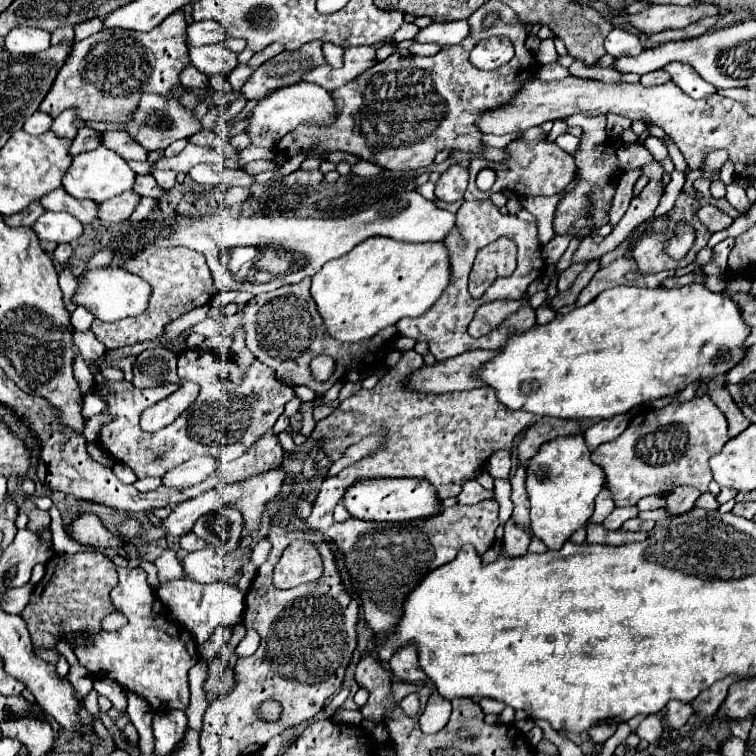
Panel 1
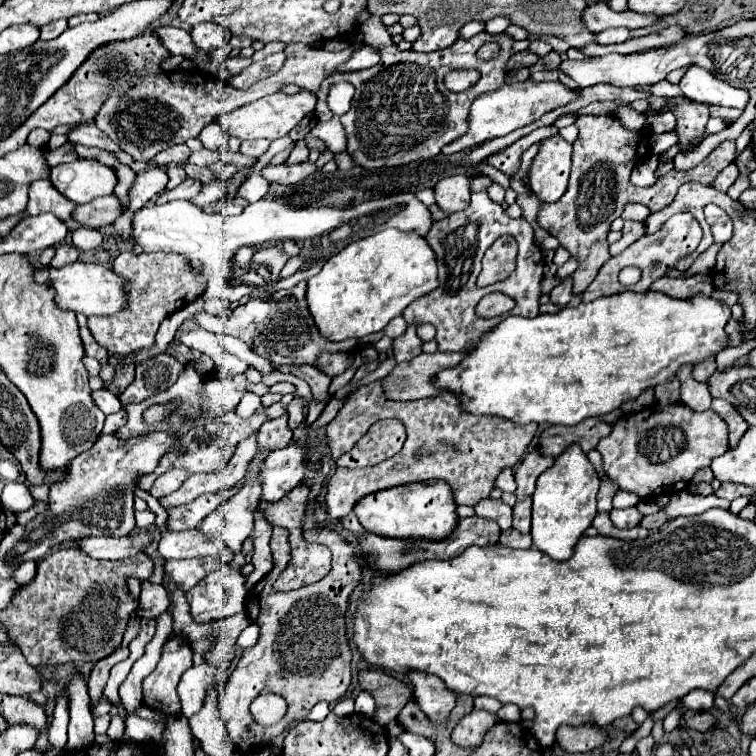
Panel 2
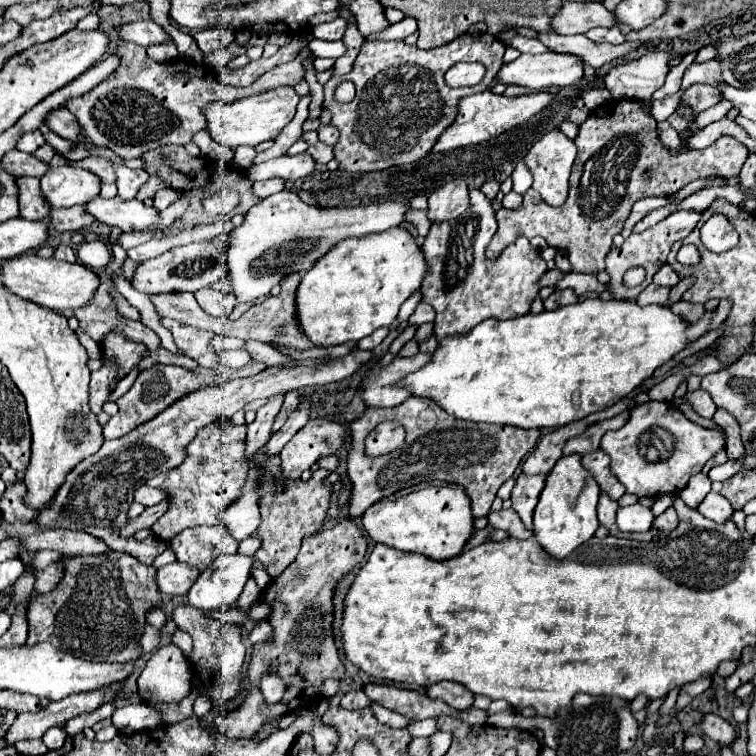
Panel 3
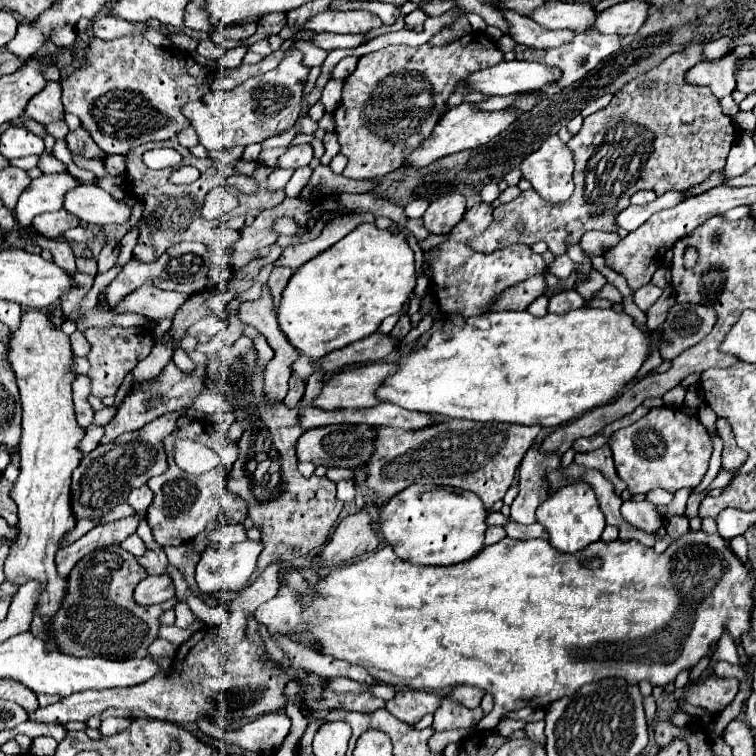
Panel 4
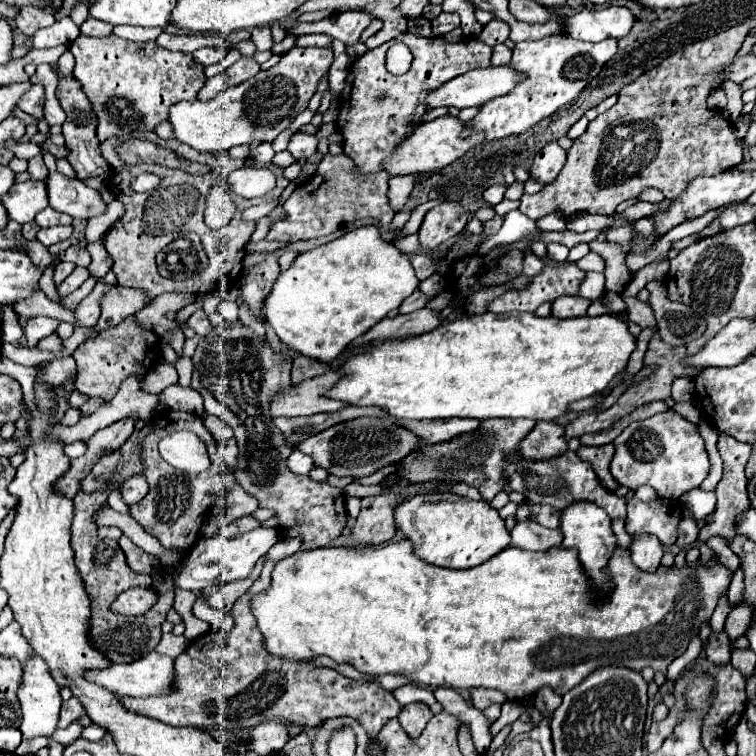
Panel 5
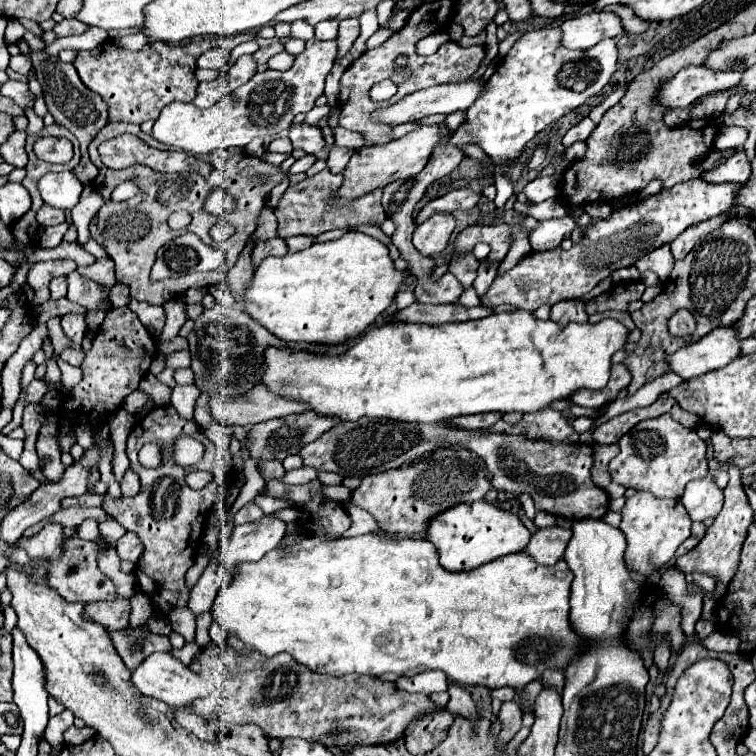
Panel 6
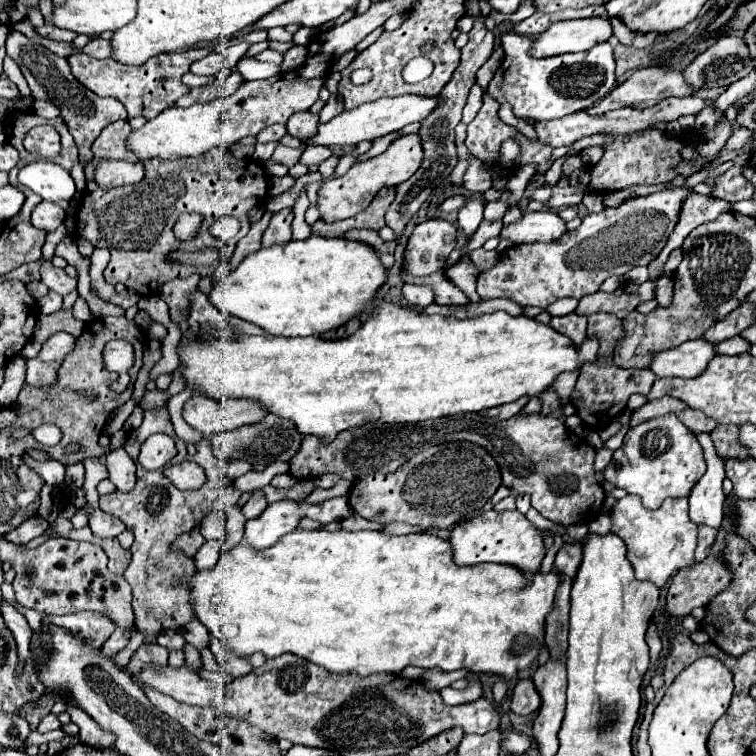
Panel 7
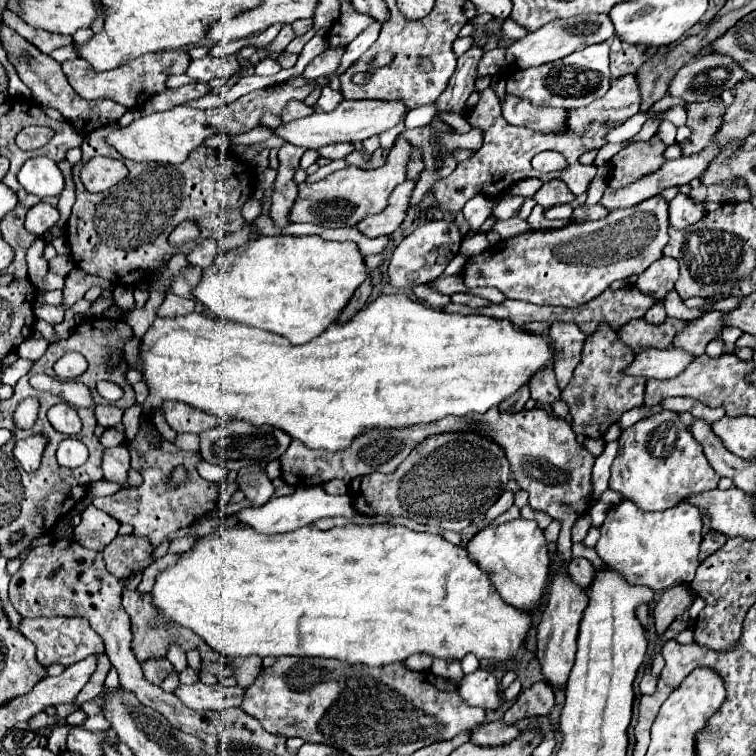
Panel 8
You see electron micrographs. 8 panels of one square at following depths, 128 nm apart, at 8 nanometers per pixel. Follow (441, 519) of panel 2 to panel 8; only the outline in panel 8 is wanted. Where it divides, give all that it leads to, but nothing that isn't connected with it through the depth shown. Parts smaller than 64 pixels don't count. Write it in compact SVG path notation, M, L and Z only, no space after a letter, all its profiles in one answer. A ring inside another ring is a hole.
M516 518L500 526L488 524L474 538L470 538L466 550L468 556L480 564L480 568L490 572L490 578L496 582L496 590L506 604L528 612L534 612L538 608L540 596L546 586L550 560L548 542L534 520Z

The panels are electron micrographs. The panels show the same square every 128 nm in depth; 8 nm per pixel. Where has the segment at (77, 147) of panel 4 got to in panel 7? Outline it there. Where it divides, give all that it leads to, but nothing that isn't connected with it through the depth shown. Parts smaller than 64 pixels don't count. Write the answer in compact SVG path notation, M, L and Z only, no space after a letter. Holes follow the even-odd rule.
M12 32L8 36L8 44L6 44L6 52L10 58L16 60L16 64L20 66L32 96L36 100L48 100L52 102L58 110L60 110L60 118L66 122L70 134L76 140L76 146L80 150L80 162L82 166L86 166L92 160L92 142L100 136L102 128L116 122L116 120L126 120L126 108L116 100L116 98L100 98L94 92L90 92L88 88L84 88L70 72L70 64L66 58L50 52L48 48L28 40L24 34L20 32Z

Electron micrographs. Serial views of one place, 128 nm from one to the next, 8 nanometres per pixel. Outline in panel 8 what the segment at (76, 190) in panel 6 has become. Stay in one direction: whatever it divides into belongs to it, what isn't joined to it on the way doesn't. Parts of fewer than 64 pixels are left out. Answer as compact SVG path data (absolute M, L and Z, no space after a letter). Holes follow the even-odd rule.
M36 156L24 162L18 172L18 182L26 192L40 198L60 196L64 190L64 176L58 164L46 156Z

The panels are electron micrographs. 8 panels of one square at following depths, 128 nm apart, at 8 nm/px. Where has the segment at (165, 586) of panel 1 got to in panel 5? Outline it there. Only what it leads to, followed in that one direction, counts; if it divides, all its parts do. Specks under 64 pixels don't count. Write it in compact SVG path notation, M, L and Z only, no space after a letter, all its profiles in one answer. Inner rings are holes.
M256 528L256 530L252 530L244 536L236 536L236 538L222 538L222 536L200 538L190 552L186 568L180 572L180 576L174 580L174 584L178 588L192 590L192 592L196 592L196 590L214 592L224 582L248 578L256 560L260 556L264 556L278 540L280 540L280 536L278 536L276 528Z

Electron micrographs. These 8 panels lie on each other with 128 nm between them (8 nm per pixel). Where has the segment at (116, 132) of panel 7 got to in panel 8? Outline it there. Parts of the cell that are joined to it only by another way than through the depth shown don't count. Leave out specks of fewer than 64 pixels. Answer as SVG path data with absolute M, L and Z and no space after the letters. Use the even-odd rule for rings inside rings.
M110 124L88 134L82 142L82 162L72 168L76 204L72 206L72 216L66 230L68 244L72 248L72 260L84 272L100 276L114 286L138 286L148 278L150 272L168 264L172 256L188 256L196 248L196 242L184 244L182 248L170 246L168 236L182 220L188 218L200 224L202 234L198 244L208 238L218 240L226 232L238 232L246 226L246 220L242 218L242 206L254 194L252 168L246 160L210 146L200 146L180 166L132 162L106 142L106 136L118 128L118 124ZM94 156L112 156L122 160L130 170L128 178L106 192L88 192L80 180L80 168Z

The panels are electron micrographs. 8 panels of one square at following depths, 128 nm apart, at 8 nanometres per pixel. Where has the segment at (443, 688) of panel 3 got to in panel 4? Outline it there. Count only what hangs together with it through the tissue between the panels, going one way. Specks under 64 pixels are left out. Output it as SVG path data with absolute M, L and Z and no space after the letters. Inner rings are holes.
M456 686L456 688L450 688L450 694L448 694L448 698L460 702L466 708L480 706L482 696L484 696L484 692L480 692L480 688L472 688L472 686Z

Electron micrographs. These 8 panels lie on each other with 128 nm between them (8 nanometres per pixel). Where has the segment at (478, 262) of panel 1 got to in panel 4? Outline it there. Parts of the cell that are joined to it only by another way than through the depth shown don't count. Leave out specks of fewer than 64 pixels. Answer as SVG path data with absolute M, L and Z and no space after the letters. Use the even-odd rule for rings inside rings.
M702 44L688 46L682 52L676 52L668 56L660 66L646 72L642 78L636 78L628 82L620 92L614 94L612 102L588 118L584 118L584 124L578 134L574 134L568 142L568 146L574 152L574 194L564 204L548 204L544 202L532 188L522 192L516 200L508 204L500 204L494 210L494 222L484 236L478 236L472 240L472 248L476 252L492 254L498 248L504 248L514 242L524 242L532 246L538 240L544 240L548 244L548 250L554 256L566 254L570 244L578 244L582 234L588 230L604 230L604 232L616 232L616 216L628 208L630 198L634 192L640 190L652 190L658 196L662 196L668 190L686 190L694 184L700 184L706 180L712 172L722 170L726 166L728 152L736 140L736 128L732 118L722 114L718 98L712 94L710 88L704 86L692 86L684 80L684 72L692 68L694 64L702 62ZM646 82L654 82L654 88L646 88ZM522 224L524 230L520 232L516 226Z

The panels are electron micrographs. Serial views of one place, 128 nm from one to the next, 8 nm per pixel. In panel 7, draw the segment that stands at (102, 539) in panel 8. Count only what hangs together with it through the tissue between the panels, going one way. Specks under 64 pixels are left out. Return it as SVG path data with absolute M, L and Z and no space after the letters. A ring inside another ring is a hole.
M86 458L84 460L84 468L86 468L86 480L84 480L84 490L86 490L86 496L98 496L96 492L96 484L104 478L108 478L108 470L106 470L106 464L98 458ZM94 508L94 514L90 518L90 530L94 536L100 536L100 538L116 538L126 528L114 516L108 516L108 514L100 512L98 508Z

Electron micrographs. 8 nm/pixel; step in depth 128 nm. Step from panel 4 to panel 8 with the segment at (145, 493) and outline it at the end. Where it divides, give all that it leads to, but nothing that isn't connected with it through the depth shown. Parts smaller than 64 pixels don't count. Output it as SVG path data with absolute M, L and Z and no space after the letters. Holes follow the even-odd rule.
M116 446L104 452L104 462L102 462L102 470L104 470L104 480L116 482L116 484L126 484L128 482L128 472L130 472L130 454L128 448Z

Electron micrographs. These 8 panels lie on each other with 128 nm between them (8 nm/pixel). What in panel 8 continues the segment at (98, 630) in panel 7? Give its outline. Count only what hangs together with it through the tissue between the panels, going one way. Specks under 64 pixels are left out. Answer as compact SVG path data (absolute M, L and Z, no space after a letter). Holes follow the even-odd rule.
M56 616L56 618L24 618L20 624L20 632L34 642L36 646L36 658L42 666L48 664L76 664L84 660L90 654L100 654L104 652L104 642L102 638L92 630L88 620L82 618L68 618L68 616Z

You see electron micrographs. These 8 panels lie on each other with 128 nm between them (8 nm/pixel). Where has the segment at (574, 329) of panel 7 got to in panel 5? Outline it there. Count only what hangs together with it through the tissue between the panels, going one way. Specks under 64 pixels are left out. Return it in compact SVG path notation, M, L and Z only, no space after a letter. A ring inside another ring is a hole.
M560 296L552 302L552 316L554 318L574 318L584 316L590 306L590 300L580 296Z

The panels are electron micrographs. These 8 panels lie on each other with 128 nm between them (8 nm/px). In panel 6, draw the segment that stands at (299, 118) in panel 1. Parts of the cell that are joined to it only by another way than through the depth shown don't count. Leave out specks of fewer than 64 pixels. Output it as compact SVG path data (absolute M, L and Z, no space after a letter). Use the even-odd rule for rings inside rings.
M308 40L306 42L306 50L302 54L296 56L292 68L280 72L280 70L264 70L254 74L246 84L242 84L240 88L236 88L234 92L230 92L228 96L222 96L214 106L200 110L194 104L186 104L186 102L172 102L168 106L162 108L158 122L154 124L152 136L176 150L182 152L192 152L192 154L208 154L220 148L230 148L230 146L246 146L250 140L254 138L262 138L262 140L270 140L276 138L282 130L288 130L292 124L292 118L300 112L308 112L314 108L316 98L324 92L324 80L328 76L328 72L332 70L334 58L336 58L336 40Z

